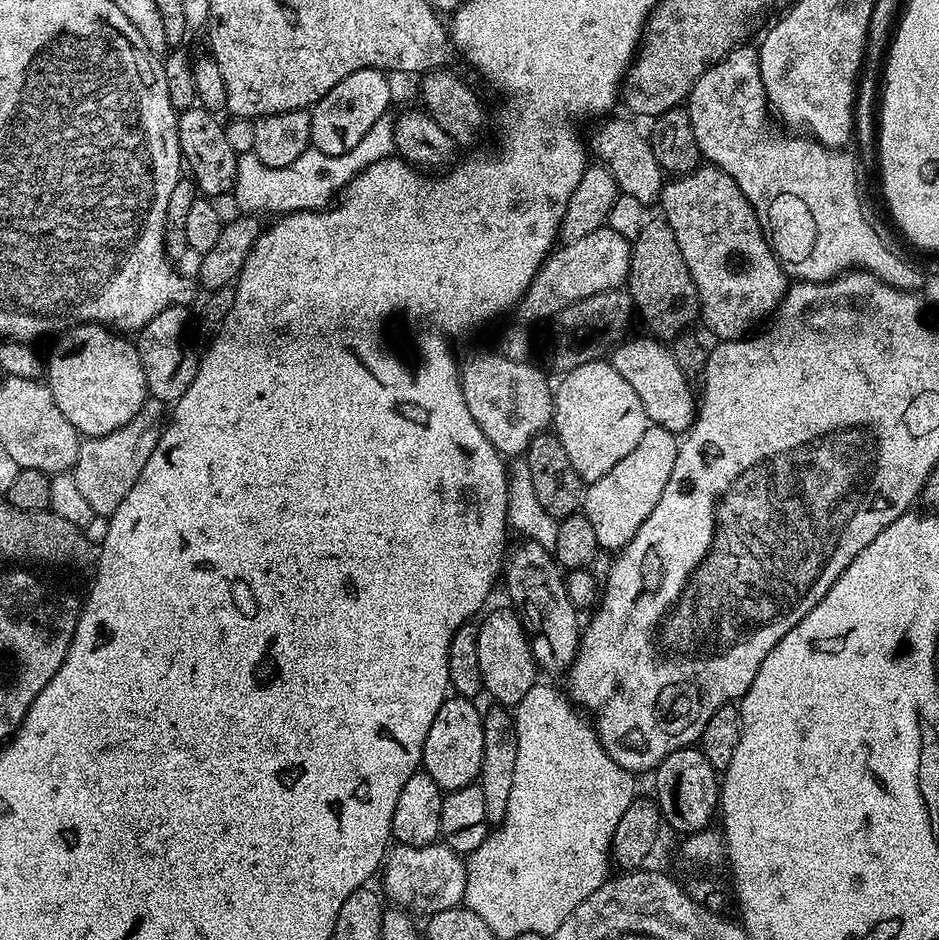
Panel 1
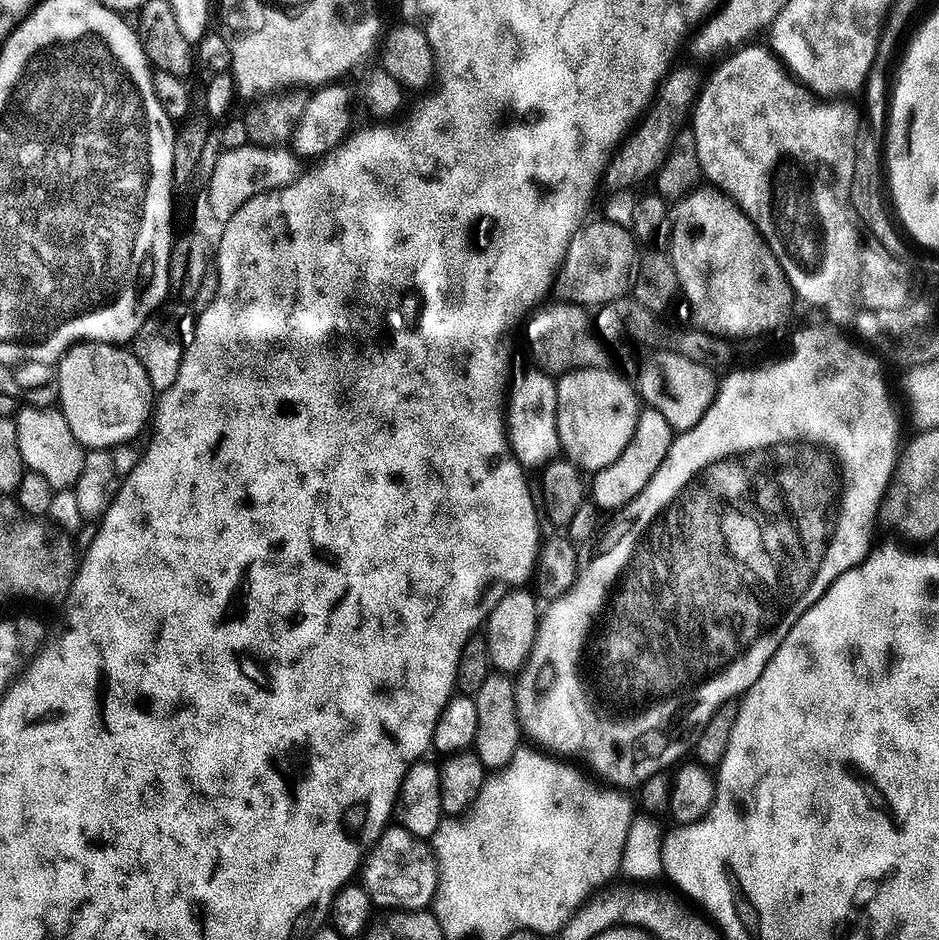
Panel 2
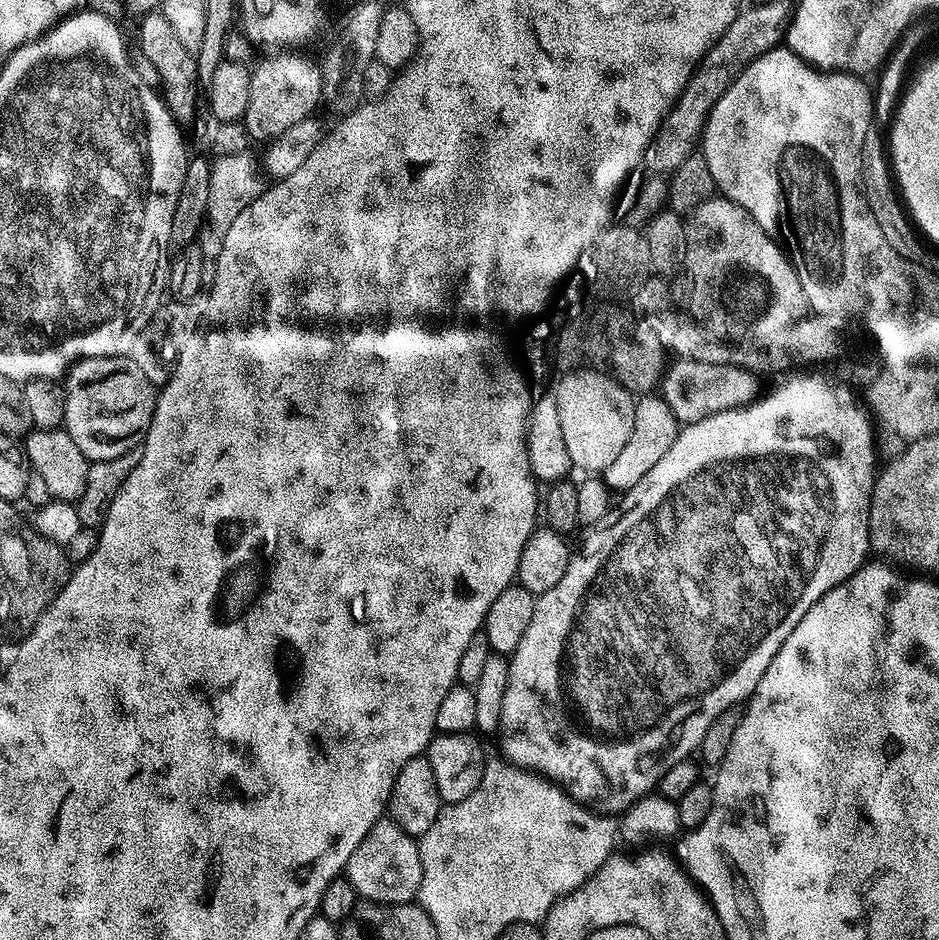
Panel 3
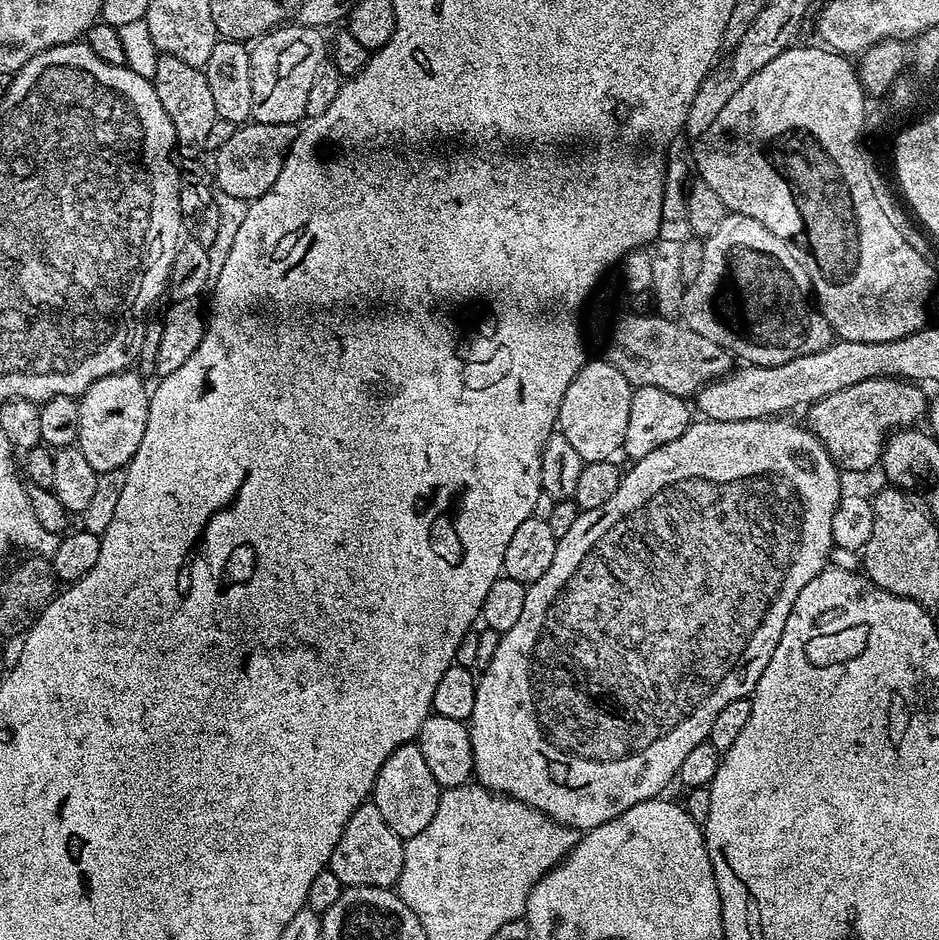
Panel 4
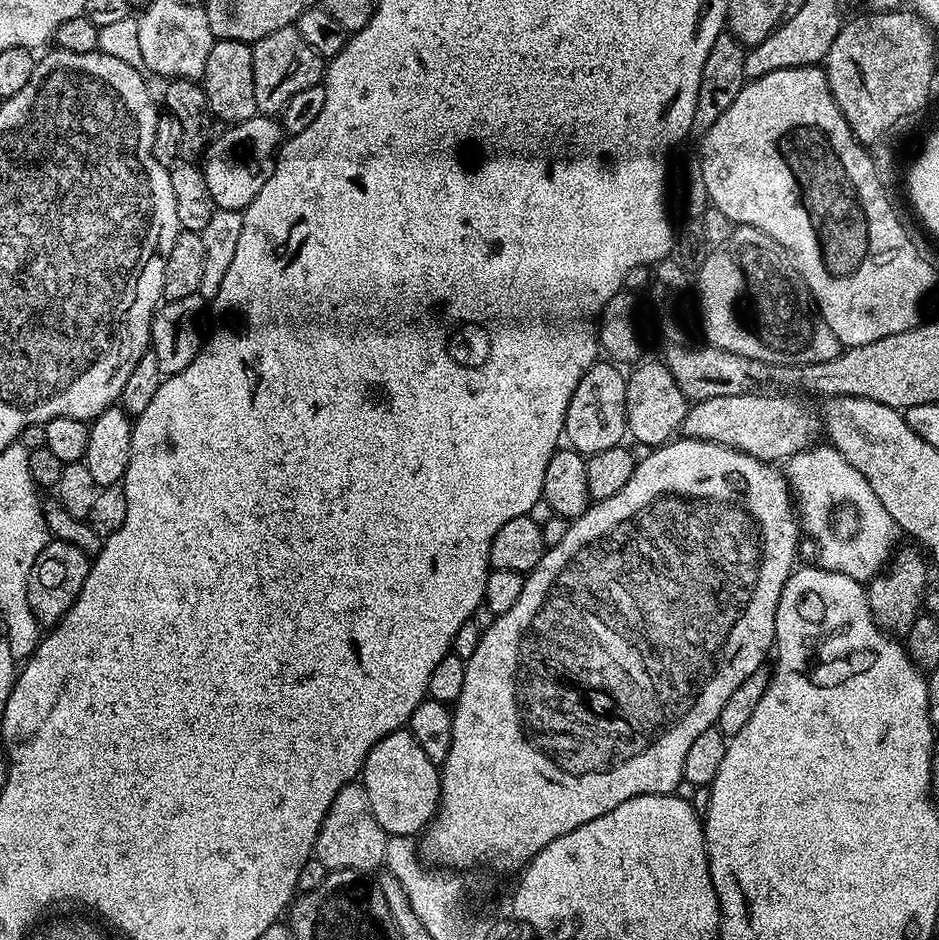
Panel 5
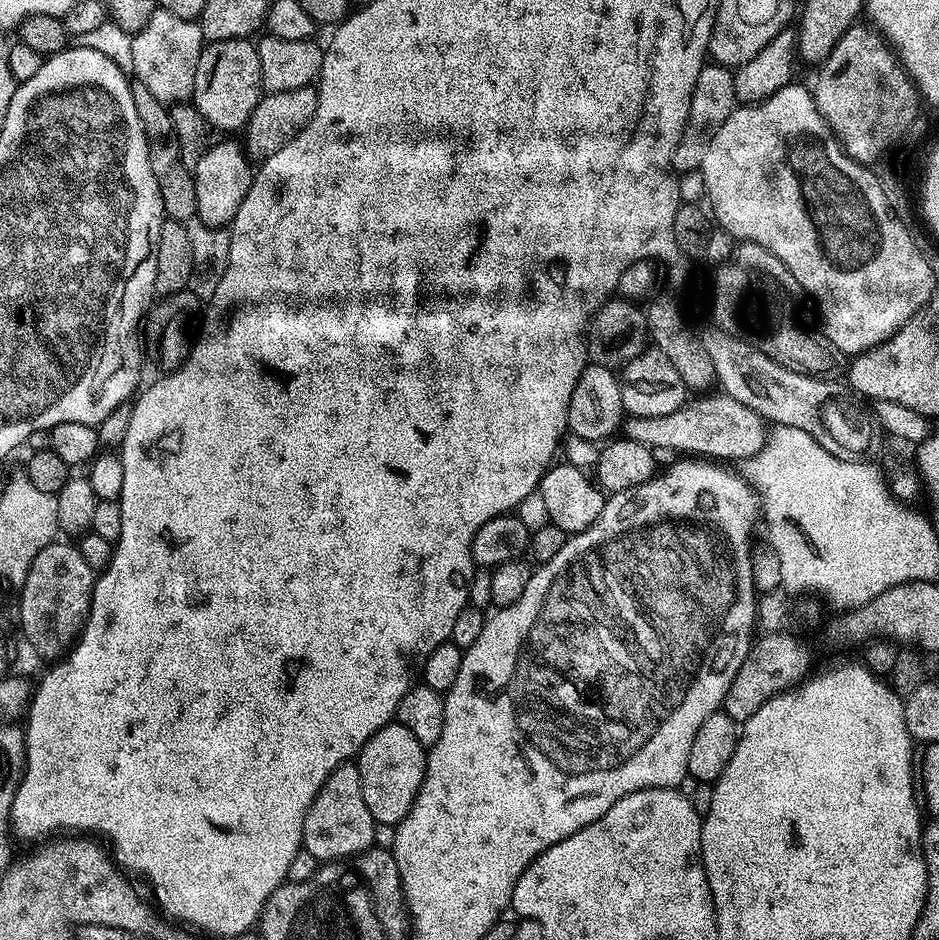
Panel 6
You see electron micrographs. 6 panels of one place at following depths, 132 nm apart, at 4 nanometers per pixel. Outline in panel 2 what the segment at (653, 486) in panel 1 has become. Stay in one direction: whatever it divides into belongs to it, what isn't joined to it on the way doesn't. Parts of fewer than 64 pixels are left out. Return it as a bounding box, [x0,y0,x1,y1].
[591,407,674,510]

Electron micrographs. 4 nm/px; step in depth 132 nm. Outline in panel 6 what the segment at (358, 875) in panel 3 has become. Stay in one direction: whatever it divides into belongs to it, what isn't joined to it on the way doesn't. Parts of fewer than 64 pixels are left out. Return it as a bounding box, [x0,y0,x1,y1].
[302,762,376,862]

